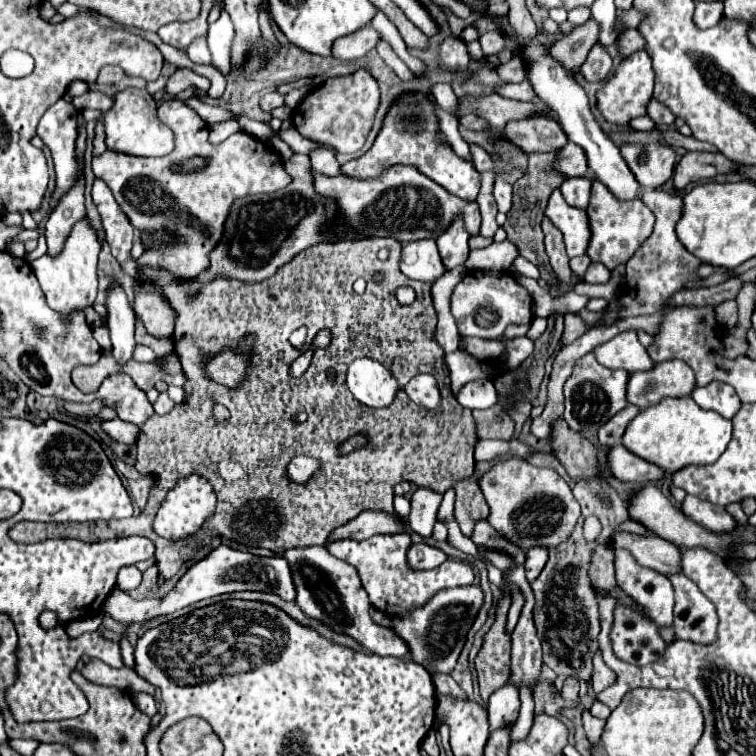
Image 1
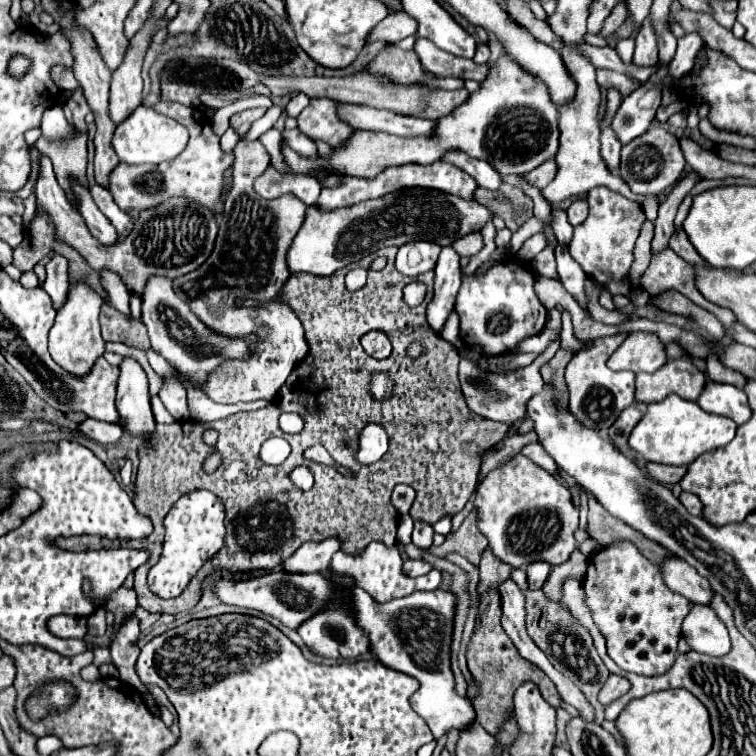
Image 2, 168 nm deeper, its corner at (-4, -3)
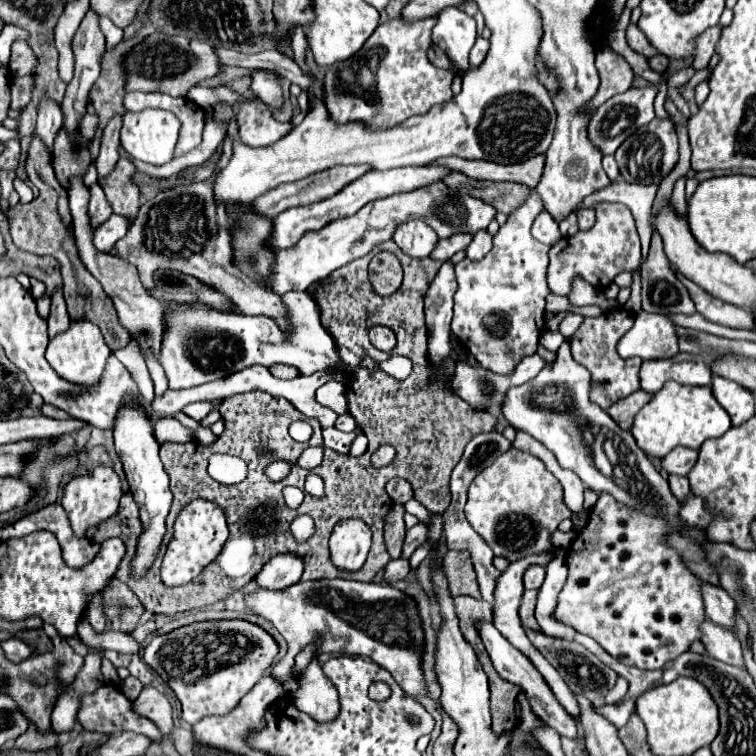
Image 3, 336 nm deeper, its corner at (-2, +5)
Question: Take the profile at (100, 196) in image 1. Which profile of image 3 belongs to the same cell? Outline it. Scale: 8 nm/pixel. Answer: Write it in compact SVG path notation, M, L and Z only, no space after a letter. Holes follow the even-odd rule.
M95 182L95 184L91 184L89 194L91 194L91 198L89 198L89 216L91 216L91 220L93 222L105 222L113 212L111 212L111 206L107 204L103 188Z

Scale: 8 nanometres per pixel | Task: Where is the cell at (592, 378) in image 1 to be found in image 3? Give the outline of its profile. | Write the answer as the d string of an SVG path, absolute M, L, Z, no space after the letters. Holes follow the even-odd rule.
M613 308L613 310L605 310L601 316L595 316L595 318L587 316L583 324L579 326L579 330L569 338L573 358L579 364L583 364L593 376L591 400L599 404L603 410L607 410L617 400L633 394L635 390L639 390L639 368L643 360L641 358L621 358L617 354L617 342L627 330L631 330L633 322L635 322L633 312L629 312L627 308L623 310Z

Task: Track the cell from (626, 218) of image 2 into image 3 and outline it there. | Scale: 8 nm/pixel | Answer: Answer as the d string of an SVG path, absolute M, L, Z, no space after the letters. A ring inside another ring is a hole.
M601 202L595 206L597 222L589 232L577 232L575 236L561 238L549 252L549 288L553 294L567 296L573 288L575 278L583 278L597 290L605 290L613 278L625 270L637 270L643 262L641 242L635 228L633 214L623 204L609 204Z

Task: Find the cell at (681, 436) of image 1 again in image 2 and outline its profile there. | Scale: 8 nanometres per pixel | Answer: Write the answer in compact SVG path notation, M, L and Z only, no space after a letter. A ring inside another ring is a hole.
M671 394L661 402L649 404L641 424L637 424L629 436L629 446L647 462L687 466L697 456L727 446L735 438L735 430L737 424L733 424L733 420L717 414L707 414L699 408L697 402L687 402L677 394Z

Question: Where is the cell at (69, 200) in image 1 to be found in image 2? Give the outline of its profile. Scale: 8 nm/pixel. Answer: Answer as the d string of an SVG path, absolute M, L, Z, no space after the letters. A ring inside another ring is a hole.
M53 254L45 268L47 268L47 278L43 282L43 288L51 296L53 306L57 308L57 304L61 304L61 300L65 300L65 290L69 288L67 260L65 260L65 256Z

